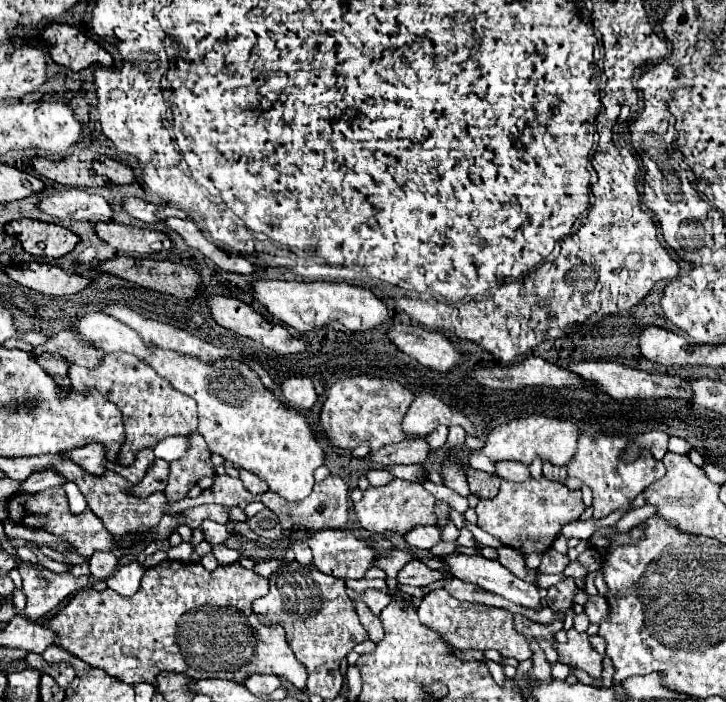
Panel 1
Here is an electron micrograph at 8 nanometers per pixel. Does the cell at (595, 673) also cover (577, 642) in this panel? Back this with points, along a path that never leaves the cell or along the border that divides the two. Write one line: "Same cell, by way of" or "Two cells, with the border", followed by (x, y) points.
Same cell, by way of (581, 659)

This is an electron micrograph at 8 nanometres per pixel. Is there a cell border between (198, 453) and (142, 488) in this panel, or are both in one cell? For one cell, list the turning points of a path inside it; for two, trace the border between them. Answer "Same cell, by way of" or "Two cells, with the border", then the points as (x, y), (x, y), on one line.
Two cells, with the border (164, 492), (169, 477), (169, 464)

